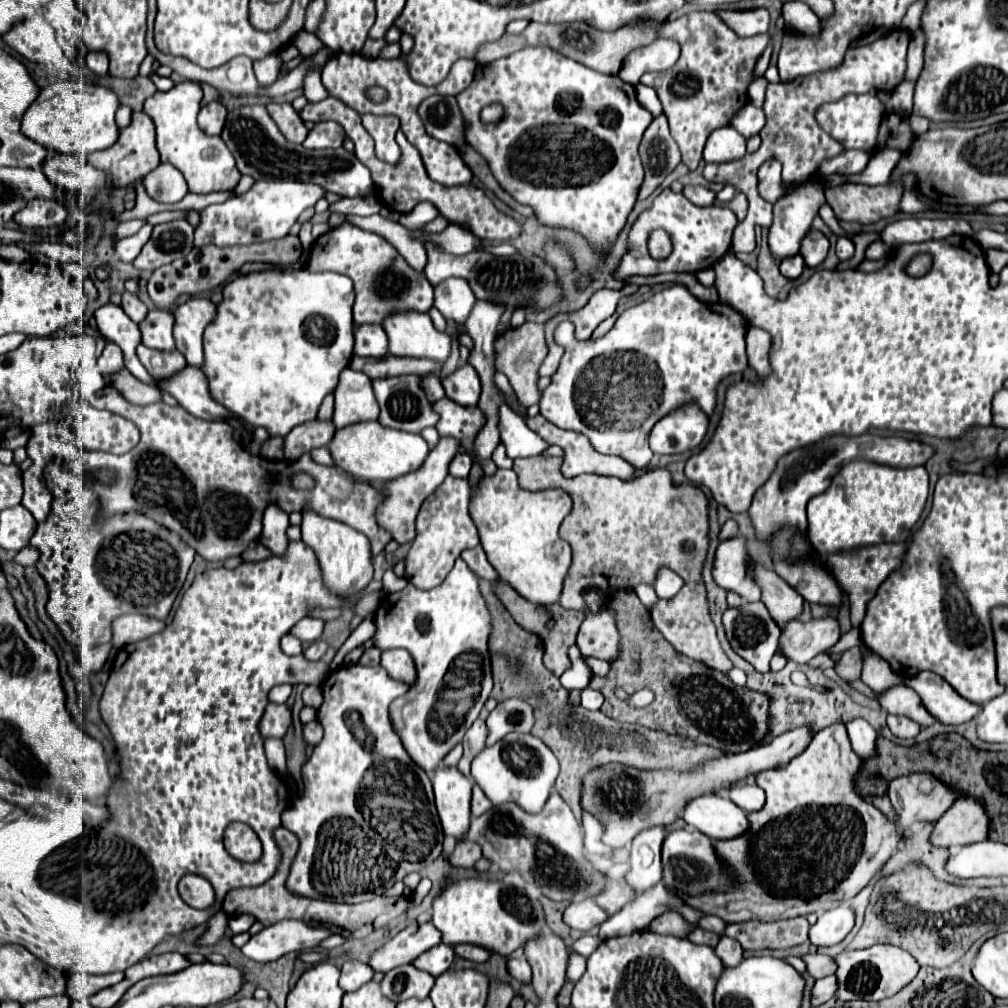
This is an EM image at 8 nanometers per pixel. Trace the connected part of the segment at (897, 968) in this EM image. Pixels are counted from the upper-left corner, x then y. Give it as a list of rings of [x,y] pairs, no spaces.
[[[875,944],[863,950],[843,950],[835,958],[837,964],[837,998],[839,1000],[883,1000],[887,996],[897,994],[903,986],[907,986],[919,972],[919,964],[915,958],[893,944]]]

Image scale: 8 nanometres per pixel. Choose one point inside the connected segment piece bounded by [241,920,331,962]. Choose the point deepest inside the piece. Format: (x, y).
(272, 942)

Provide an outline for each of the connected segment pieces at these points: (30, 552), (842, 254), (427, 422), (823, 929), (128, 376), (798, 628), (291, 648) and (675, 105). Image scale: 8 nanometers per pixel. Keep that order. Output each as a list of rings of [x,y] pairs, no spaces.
[[[29,544],[29,546],[25,546],[23,550],[19,550],[19,552],[17,552],[15,562],[23,564],[23,566],[31,566],[31,564],[35,564],[35,562],[37,562],[37,558],[39,558],[39,550],[37,550],[37,548],[33,548],[33,546]]]
[[[837,238],[835,250],[837,250],[837,258],[839,260],[849,260],[853,256],[853,250],[855,250],[853,240],[849,240],[849,238]]]
[[[417,374],[373,380],[373,390],[375,390],[377,402],[381,406],[379,422],[383,426],[389,426],[395,430],[405,430],[405,432],[421,432],[423,428],[435,426],[439,422],[439,414],[433,410],[433,404],[427,400],[427,394],[421,386],[421,376],[417,376]]]
[[[837,906],[819,916],[809,930],[809,940],[815,946],[833,946],[841,942],[855,926],[855,910],[851,906]]]
[[[121,370],[119,374],[113,374],[111,384],[117,386],[117,390],[121,390],[121,394],[125,394],[125,398],[129,398],[129,402],[133,404],[147,404],[161,400],[161,392],[155,386],[143,384],[129,370]]]
[[[823,616],[823,618],[811,620],[807,624],[791,622],[781,632],[779,642],[789,660],[807,664],[817,654],[835,646],[839,636],[841,636],[839,620],[833,616]]]
[[[287,632],[283,638],[281,638],[281,650],[289,656],[295,656],[295,654],[301,654],[303,652],[303,644],[297,636],[293,636],[291,632]]]
[[[697,10],[673,22],[665,22],[657,30],[657,36],[679,42],[681,60],[677,60],[677,64],[667,72],[645,74],[641,82],[655,88],[663,104],[663,112],[669,120],[673,140],[681,148],[683,164],[687,164],[689,170],[695,170],[701,162],[701,152],[707,136],[713,130],[727,126],[731,116],[749,102],[747,88],[751,84],[753,66],[765,50],[769,34],[739,38],[721,20],[719,14]]]

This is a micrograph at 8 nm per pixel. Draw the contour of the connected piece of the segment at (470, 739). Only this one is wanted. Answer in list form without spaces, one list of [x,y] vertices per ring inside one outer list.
[[[477,718],[473,722],[473,726],[467,730],[465,738],[463,738],[463,746],[465,746],[465,752],[463,752],[463,758],[461,762],[457,764],[457,768],[469,776],[469,766],[471,766],[471,760],[479,754],[479,750],[485,746],[485,740],[487,740],[487,726],[481,718]]]

